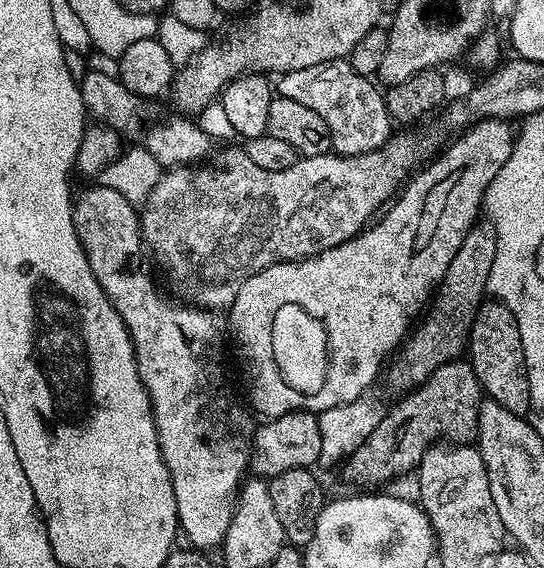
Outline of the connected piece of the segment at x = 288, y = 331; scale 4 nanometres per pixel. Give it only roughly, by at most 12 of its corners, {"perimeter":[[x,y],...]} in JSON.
{"perimeter":[[478,120],[374,223],[229,309],[260,417],[360,399],[517,132]]}

